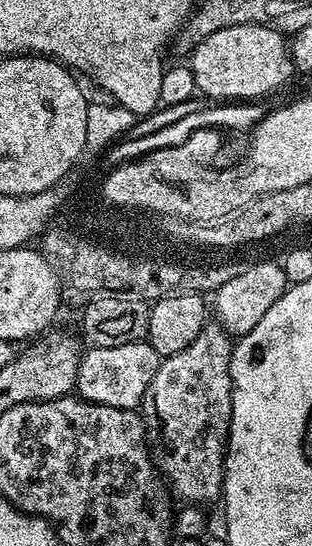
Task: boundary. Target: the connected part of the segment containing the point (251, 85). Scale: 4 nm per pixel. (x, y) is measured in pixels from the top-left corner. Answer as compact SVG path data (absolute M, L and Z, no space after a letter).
M243 24L218 30L191 49L190 56L197 89L216 102L255 101L255 96L264 96L286 83L288 75L294 72L285 33L264 24Z

